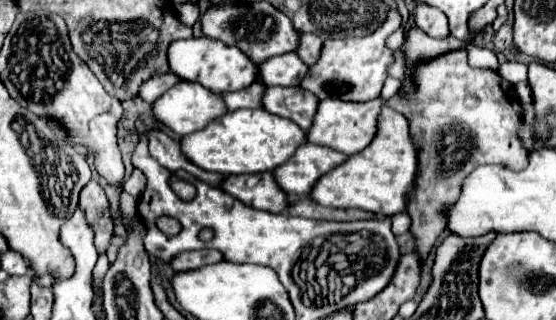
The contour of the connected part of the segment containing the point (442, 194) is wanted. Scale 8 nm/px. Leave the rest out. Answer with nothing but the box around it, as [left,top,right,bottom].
[386,49,528,259]

